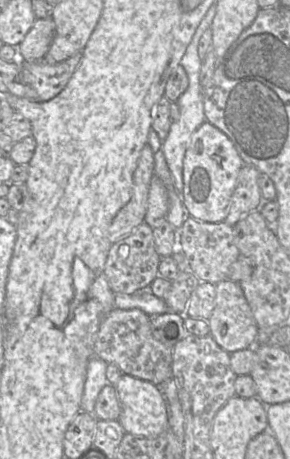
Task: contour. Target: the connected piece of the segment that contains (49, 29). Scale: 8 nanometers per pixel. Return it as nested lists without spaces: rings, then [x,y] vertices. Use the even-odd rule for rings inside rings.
[[[36,18],[32,28],[17,47],[18,60],[33,62],[44,60],[55,34],[55,23],[52,18]]]

